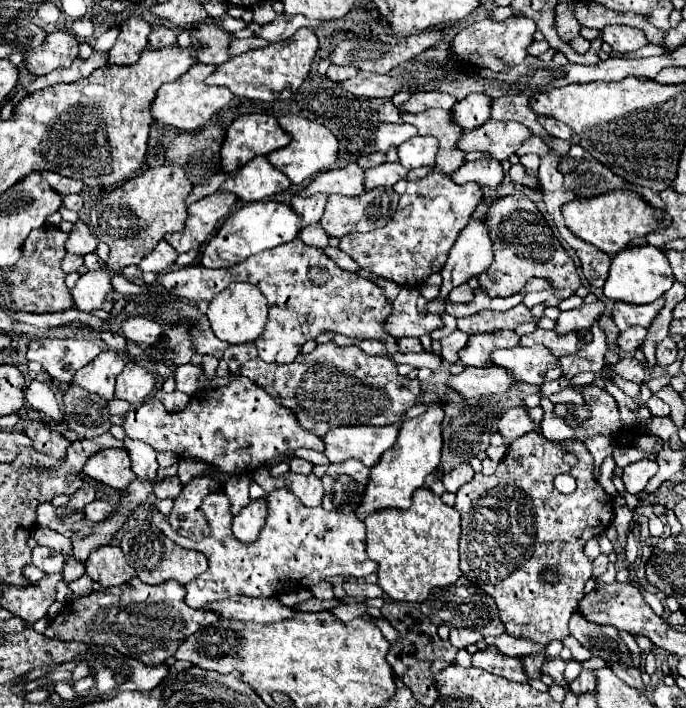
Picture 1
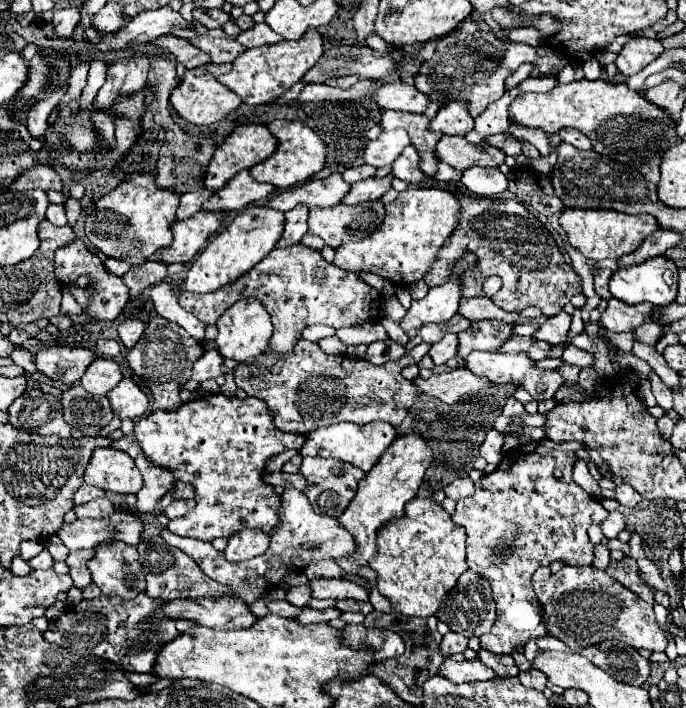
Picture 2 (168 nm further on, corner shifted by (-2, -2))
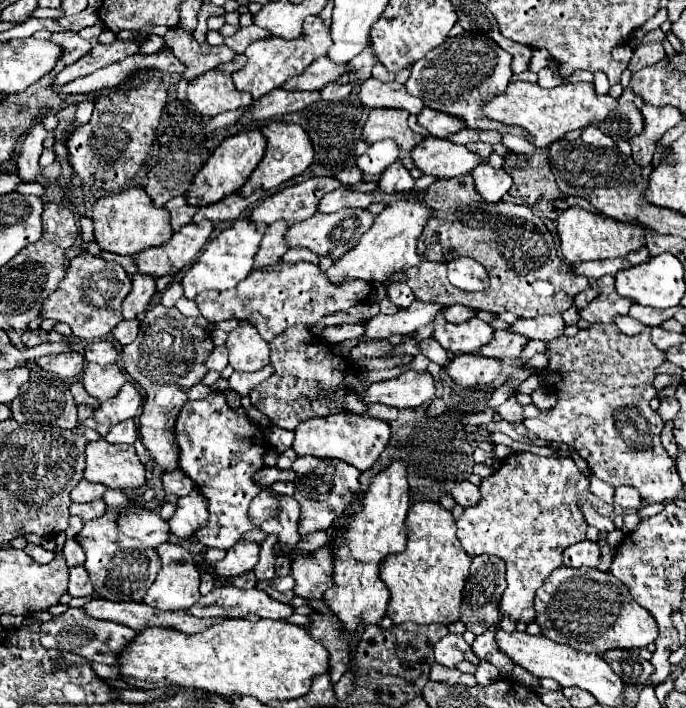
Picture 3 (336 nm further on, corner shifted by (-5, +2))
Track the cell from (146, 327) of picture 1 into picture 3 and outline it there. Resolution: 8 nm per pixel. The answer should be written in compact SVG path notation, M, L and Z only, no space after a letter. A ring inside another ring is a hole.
M136 318L136 320L122 320L122 322L112 330L112 336L114 336L122 346L126 346L126 344L130 344L130 342L138 336L138 324L140 324L138 318Z

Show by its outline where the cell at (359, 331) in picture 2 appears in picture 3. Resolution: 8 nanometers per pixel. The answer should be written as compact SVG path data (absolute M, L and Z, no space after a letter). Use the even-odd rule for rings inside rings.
M358 322L358 324L340 324L340 326L326 326L324 332L322 332L322 338L326 342L344 342L348 338L362 338L362 330L366 330L362 322Z

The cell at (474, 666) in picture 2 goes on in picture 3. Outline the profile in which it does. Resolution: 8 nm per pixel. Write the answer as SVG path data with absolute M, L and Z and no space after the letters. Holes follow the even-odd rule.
M438 664L432 666L430 680L444 682L444 684L466 684L466 686L474 686L476 684L474 674L464 674L458 668L446 668L446 666L438 666Z

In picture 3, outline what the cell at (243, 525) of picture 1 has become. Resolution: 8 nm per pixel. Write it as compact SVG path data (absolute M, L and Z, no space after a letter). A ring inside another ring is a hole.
M240 540L232 548L226 550L224 560L214 564L214 574L228 576L228 578L244 574L256 566L258 552L260 552L260 542Z

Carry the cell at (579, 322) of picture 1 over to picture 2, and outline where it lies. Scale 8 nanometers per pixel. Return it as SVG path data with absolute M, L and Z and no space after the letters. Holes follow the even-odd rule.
M559 312L557 316L551 316L551 318L533 334L533 340L545 340L545 342L551 344L551 346L563 344L565 338L567 338L569 326L571 326L571 316L565 314L565 312Z

